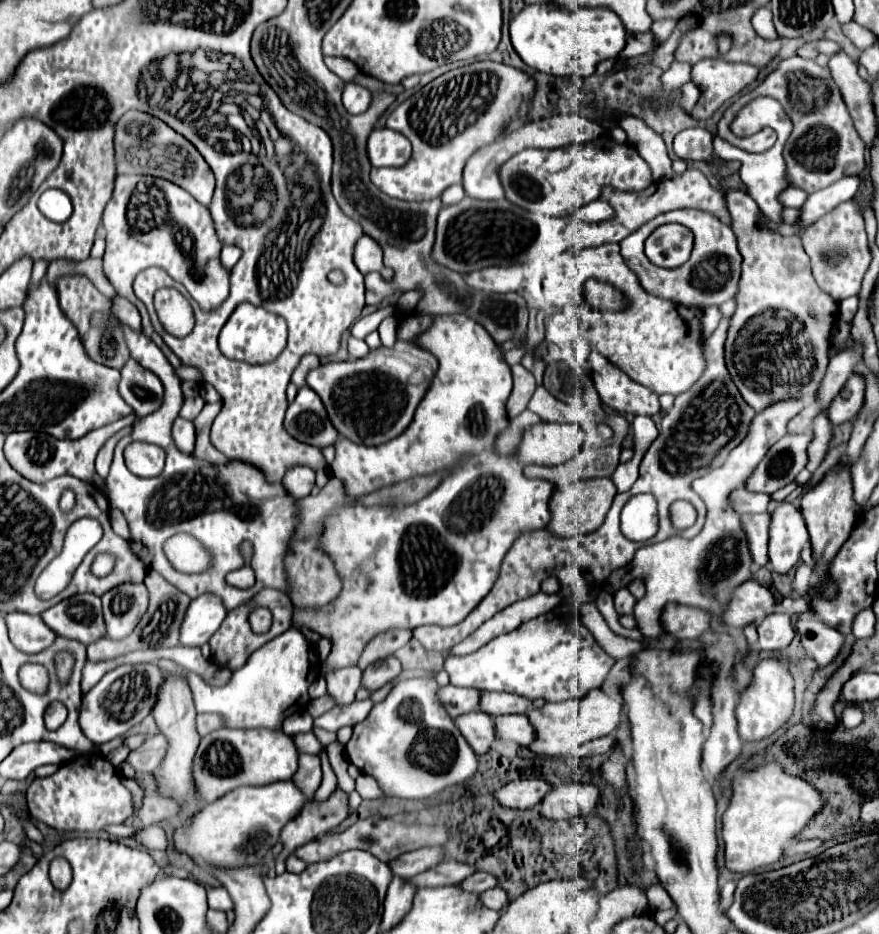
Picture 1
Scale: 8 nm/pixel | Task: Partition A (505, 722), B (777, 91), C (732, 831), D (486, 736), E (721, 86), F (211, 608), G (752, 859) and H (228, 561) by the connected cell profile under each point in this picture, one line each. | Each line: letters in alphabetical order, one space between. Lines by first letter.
A
B
C G
D
E
F
H

